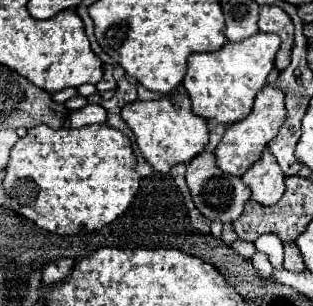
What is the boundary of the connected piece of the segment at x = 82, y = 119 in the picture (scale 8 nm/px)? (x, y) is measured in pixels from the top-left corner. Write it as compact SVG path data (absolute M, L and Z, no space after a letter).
M87 104L81 110L75 110L69 114L71 128L81 128L87 124L103 124L107 118L107 112L97 104Z

